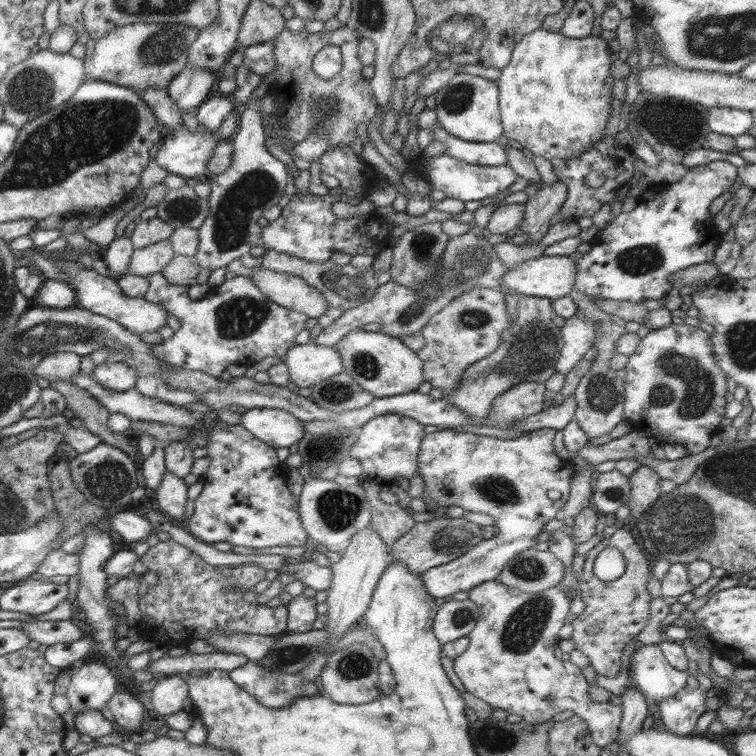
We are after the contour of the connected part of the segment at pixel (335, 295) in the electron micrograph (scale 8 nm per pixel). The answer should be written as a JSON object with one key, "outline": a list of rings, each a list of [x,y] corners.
{"outline":[[[265,249],[263,253],[262,263],[259,265],[275,272],[289,273],[298,276],[313,288],[317,289],[319,294],[325,299],[327,308],[341,308],[341,310],[351,310],[365,300],[371,299],[378,287],[376,276],[373,269],[361,269],[351,266],[349,263],[345,265],[337,265],[331,259],[324,260],[323,262],[309,262],[290,254],[280,253],[271,249]]]}

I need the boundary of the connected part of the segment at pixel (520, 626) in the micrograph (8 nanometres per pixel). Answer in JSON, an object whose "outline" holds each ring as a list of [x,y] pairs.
{"outline":[[[496,580],[473,586],[471,590],[467,591],[467,597],[479,609],[480,618],[467,635],[467,648],[452,660],[453,672],[461,681],[466,692],[485,702],[491,709],[505,710],[507,714],[515,714],[527,724],[541,724],[549,721],[558,713],[570,710],[575,717],[584,720],[593,744],[601,748],[613,748],[618,735],[618,726],[621,724],[621,706],[593,703],[587,694],[588,680],[580,669],[568,662],[559,661],[557,657],[553,656],[553,650],[560,642],[557,633],[565,624],[565,617],[569,612],[569,598],[556,587],[525,592],[501,584]]]}

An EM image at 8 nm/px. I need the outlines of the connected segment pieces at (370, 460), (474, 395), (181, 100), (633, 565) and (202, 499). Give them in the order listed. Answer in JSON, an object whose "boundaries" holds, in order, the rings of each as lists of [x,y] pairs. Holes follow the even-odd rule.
{"boundaries":[[[[380,414],[372,416],[360,427],[359,438],[346,457],[353,457],[361,463],[362,473],[358,477],[361,481],[395,482],[396,478],[409,479],[413,472],[417,472],[419,443],[425,434],[422,424],[400,414]]],[[[517,293],[504,295],[508,325],[500,334],[497,348],[487,357],[473,363],[462,372],[459,384],[445,400],[468,414],[470,424],[485,424],[493,397],[518,382],[535,381],[544,383],[555,371],[555,362],[560,355],[562,336],[555,326],[553,309],[548,298],[532,297]]],[[[186,65],[175,78],[171,79],[165,90],[177,108],[189,112],[203,103],[211,93],[213,83],[215,78],[209,69]]],[[[622,526],[607,539],[601,539],[585,556],[582,575],[577,579],[576,590],[579,591],[585,609],[573,620],[571,639],[574,648],[580,650],[589,659],[592,670],[597,675],[613,678],[621,670],[619,656],[625,644],[633,642],[639,632],[647,625],[650,609],[650,595],[647,593],[647,579],[649,578],[651,562],[641,545],[635,542],[627,526]],[[603,547],[616,548],[622,555],[626,569],[623,574],[612,582],[594,580],[592,575],[593,562]],[[595,626],[599,633],[587,635],[587,630]]],[[[216,421],[212,424],[212,428],[208,430],[208,440],[205,457],[209,458],[209,464],[205,473],[201,476],[203,481],[202,490],[199,496],[194,500],[193,514],[187,520],[187,530],[196,539],[199,539],[205,543],[214,542],[228,542],[231,545],[247,546],[247,548],[269,548],[271,546],[304,546],[305,540],[307,540],[306,532],[301,526],[301,521],[298,515],[298,503],[286,485],[287,470],[285,466],[277,459],[275,455],[276,448],[273,448],[270,444],[265,444],[260,440],[257,440],[248,430],[245,430],[240,424],[225,424],[221,421]]]]}

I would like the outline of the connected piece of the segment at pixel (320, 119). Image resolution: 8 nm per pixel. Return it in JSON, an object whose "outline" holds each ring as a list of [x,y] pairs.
{"outline":[[[339,27],[321,34],[326,44],[338,46],[342,67],[336,76],[320,81],[313,73],[312,60],[314,54],[324,46],[311,46],[311,33],[304,31],[291,33],[286,28],[277,36],[274,44],[275,66],[270,70],[271,93],[276,108],[265,118],[268,132],[275,124],[286,134],[287,145],[294,145],[309,132],[325,131],[327,134],[327,150],[335,150],[339,146],[350,146],[354,140],[358,124],[367,125],[377,114],[377,105],[371,93],[369,80],[361,75],[362,64],[357,56],[357,45],[362,37],[358,30]]]}

